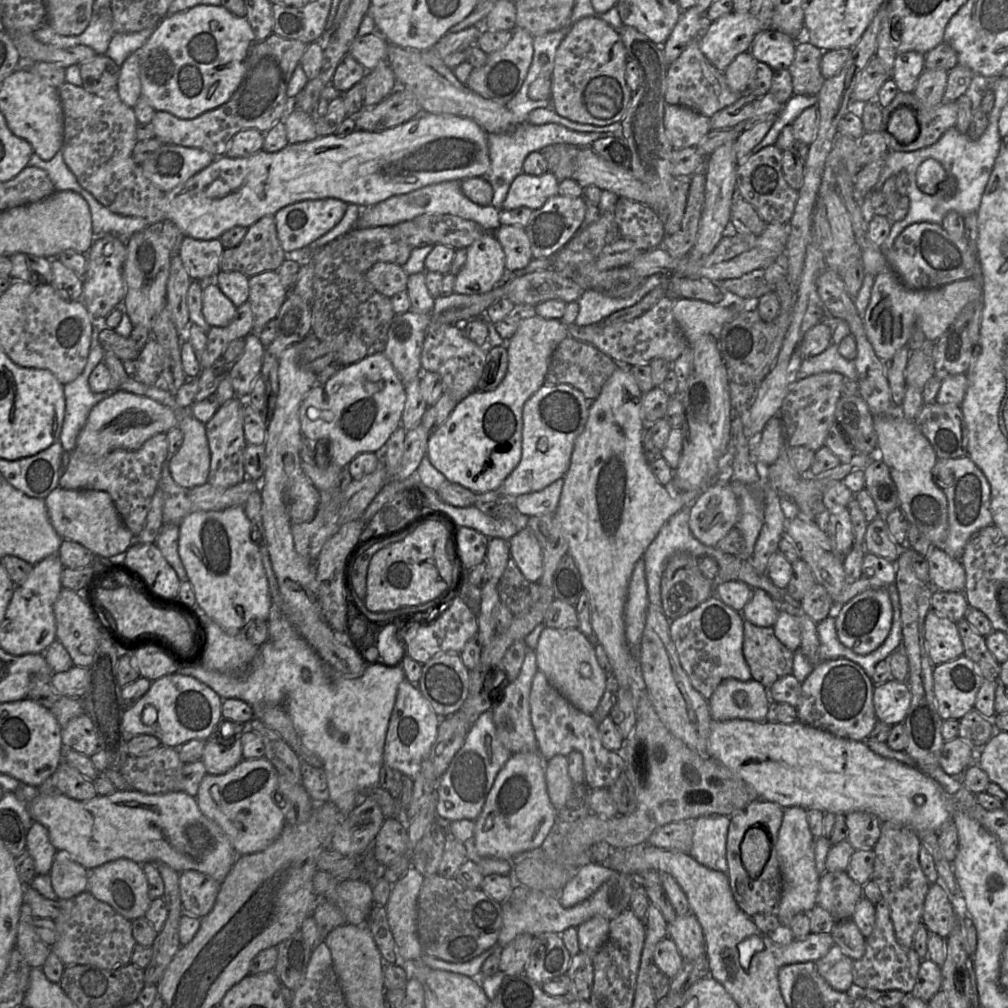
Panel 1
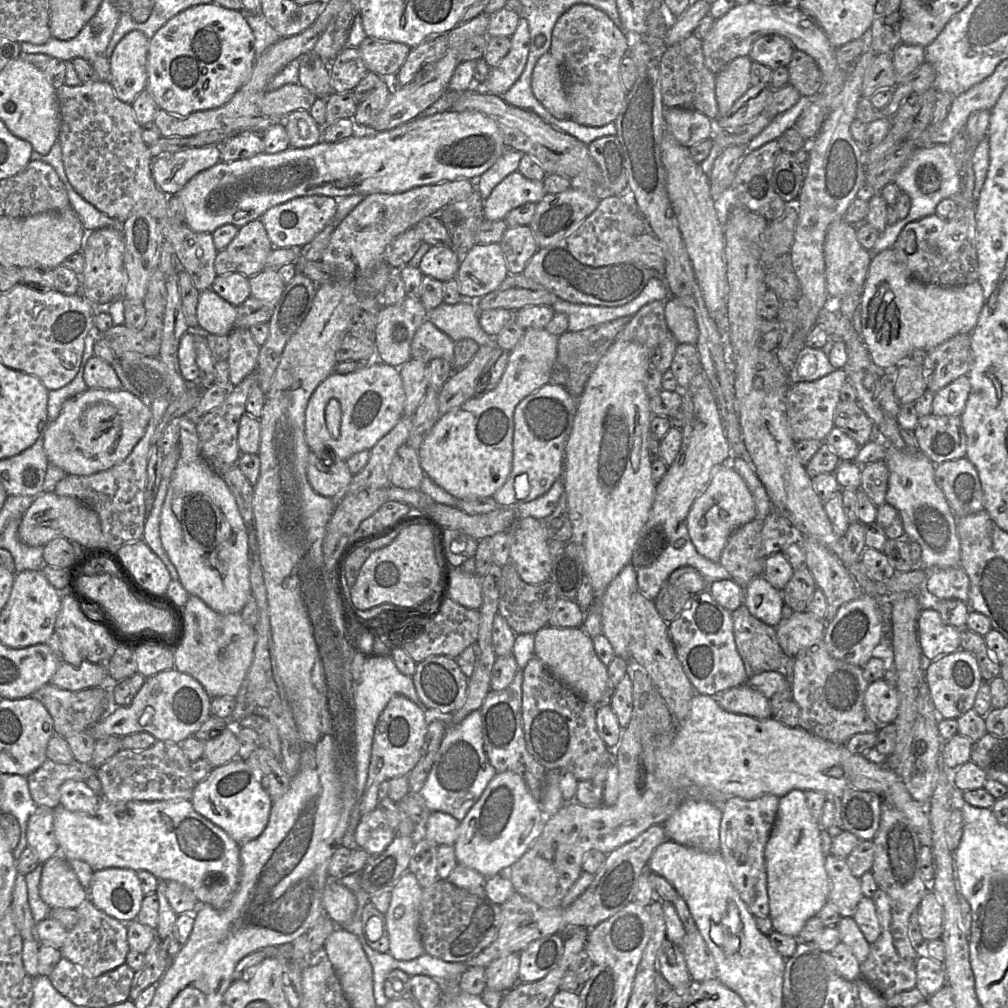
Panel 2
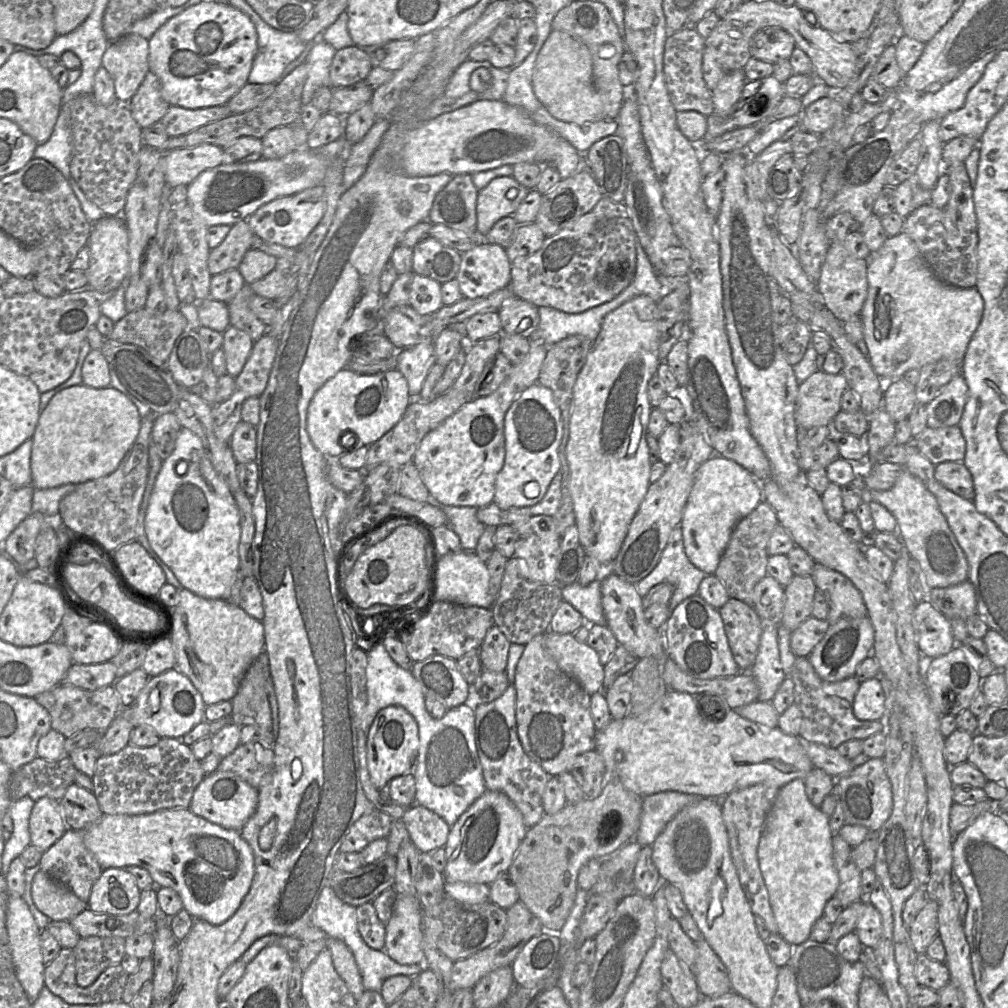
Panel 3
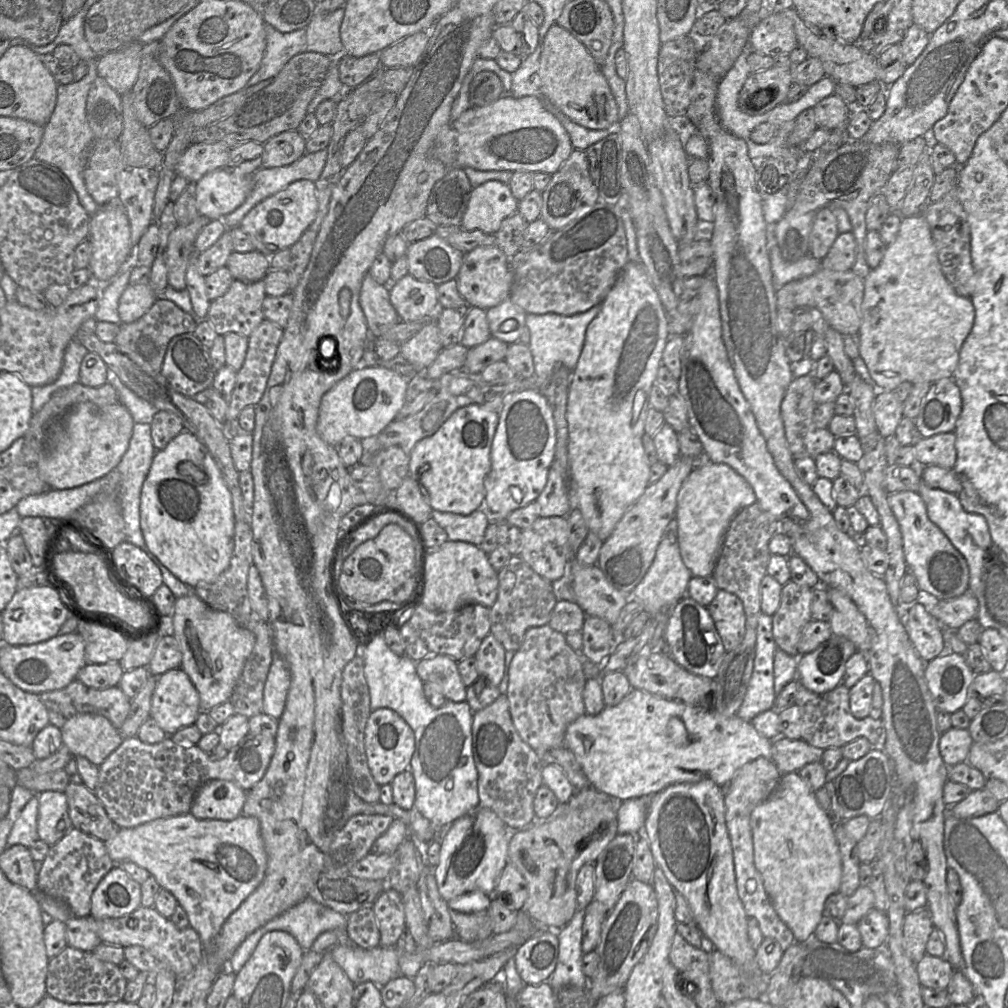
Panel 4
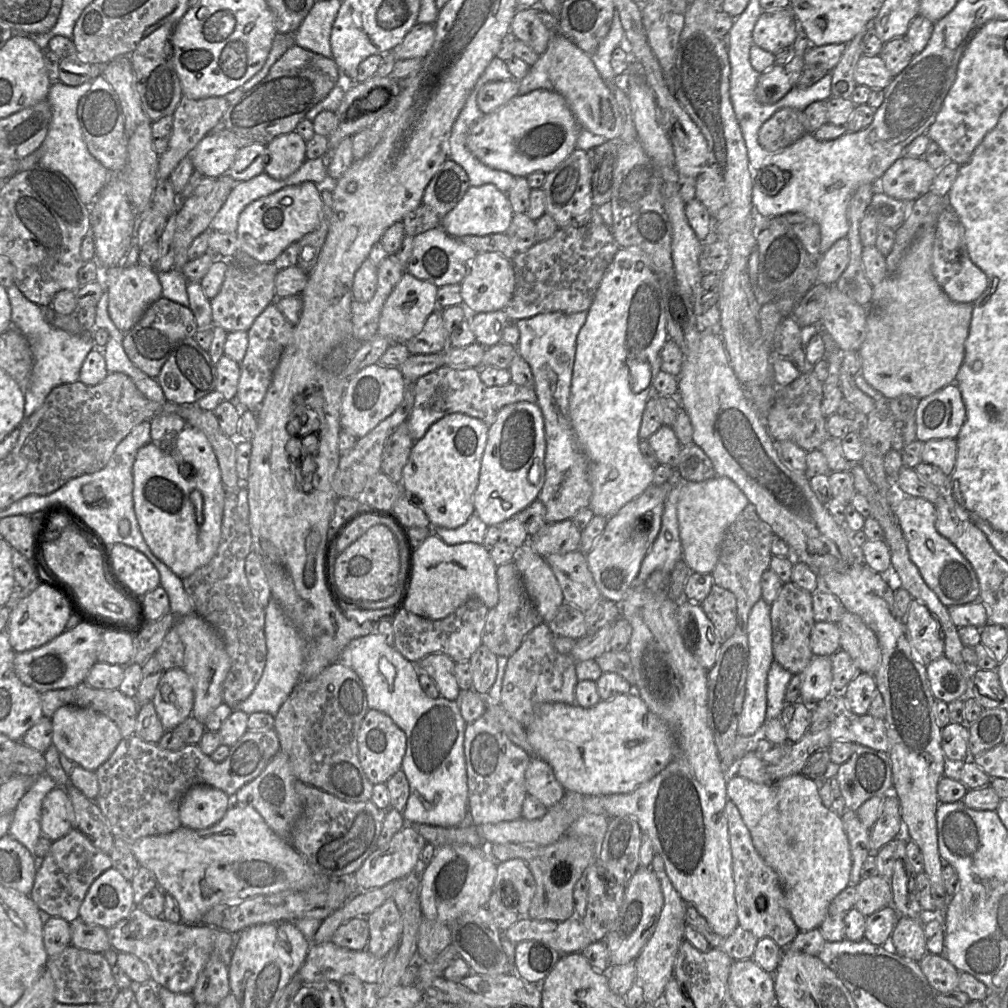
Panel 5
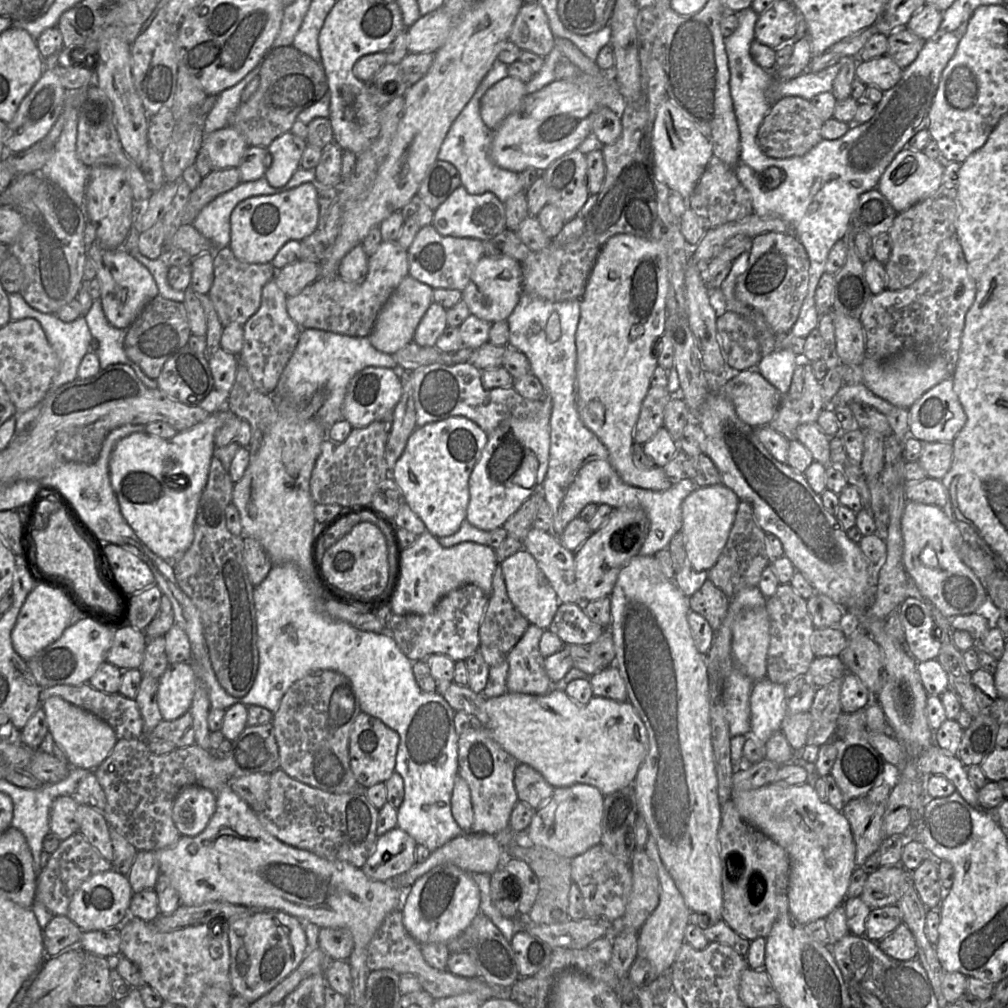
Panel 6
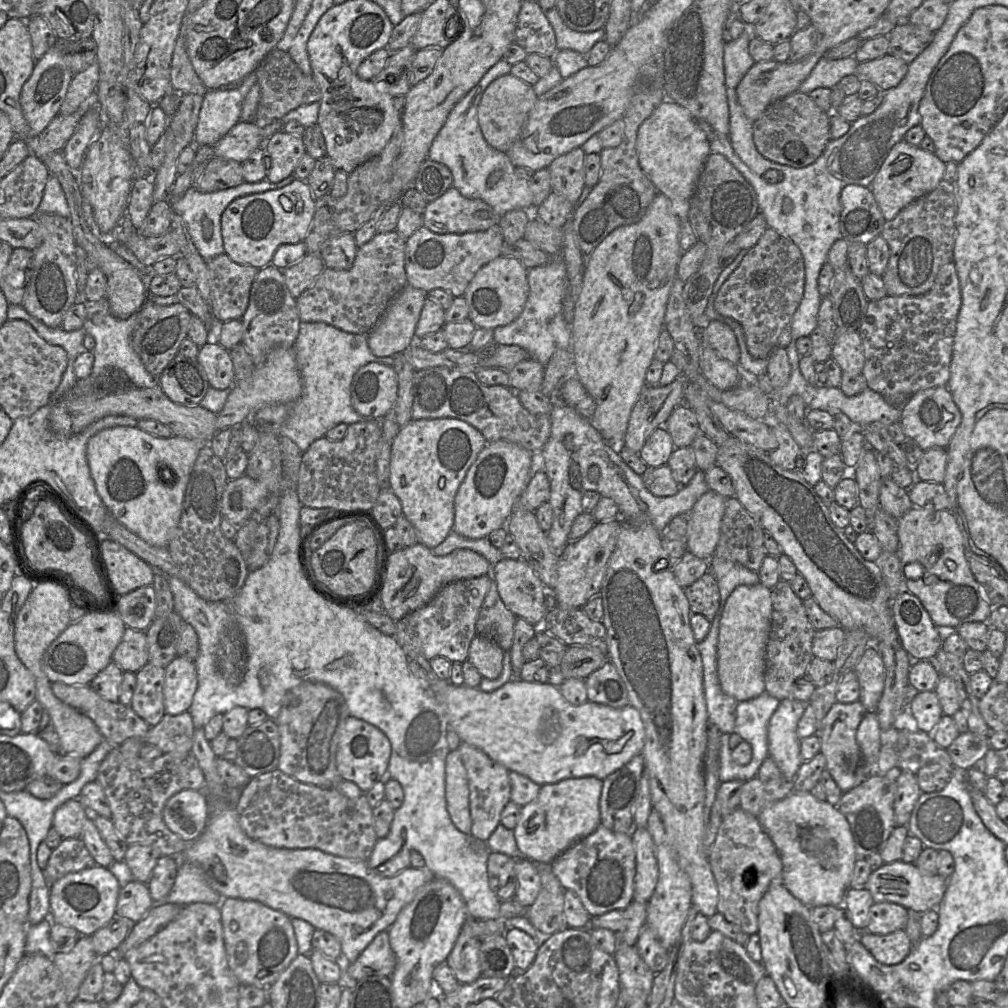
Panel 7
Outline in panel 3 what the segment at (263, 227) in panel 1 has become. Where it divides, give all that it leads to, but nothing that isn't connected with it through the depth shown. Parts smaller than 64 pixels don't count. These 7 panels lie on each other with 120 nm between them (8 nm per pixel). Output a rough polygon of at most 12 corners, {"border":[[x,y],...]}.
{"border":[[247,221],[231,226],[210,251],[211,275],[238,269],[255,236]]}

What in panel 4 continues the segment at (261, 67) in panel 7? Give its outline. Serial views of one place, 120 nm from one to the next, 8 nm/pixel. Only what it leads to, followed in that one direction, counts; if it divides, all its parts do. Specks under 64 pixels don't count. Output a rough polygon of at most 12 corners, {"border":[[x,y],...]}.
{"border":[[295,55],[192,144],[232,149],[297,130],[331,57]]}

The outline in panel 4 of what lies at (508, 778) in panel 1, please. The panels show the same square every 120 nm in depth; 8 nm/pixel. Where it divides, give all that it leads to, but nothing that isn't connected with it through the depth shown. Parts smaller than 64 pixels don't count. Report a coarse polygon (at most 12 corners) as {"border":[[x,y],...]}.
{"border":[[479,806],[444,831],[435,878],[449,902],[492,896],[512,833]]}

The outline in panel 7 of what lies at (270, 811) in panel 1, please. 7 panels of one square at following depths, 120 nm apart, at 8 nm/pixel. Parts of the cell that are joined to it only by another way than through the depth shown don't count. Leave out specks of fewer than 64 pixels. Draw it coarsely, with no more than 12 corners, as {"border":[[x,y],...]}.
{"border":[[183,789],[165,803],[168,829],[190,843],[209,821],[200,790]]}

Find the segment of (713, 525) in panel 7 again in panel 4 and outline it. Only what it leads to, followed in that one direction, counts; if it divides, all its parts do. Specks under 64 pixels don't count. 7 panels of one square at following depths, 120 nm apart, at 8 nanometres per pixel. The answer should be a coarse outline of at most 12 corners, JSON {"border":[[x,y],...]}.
{"border":[[705,459],[677,496],[680,555],[713,575],[732,518],[756,503],[747,480]]}

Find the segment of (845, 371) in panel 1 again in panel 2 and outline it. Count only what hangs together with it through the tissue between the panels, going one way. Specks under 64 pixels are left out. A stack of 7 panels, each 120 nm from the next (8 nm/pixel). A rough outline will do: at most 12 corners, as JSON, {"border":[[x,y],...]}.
{"border":[[806,346],[789,373],[792,384],[835,370],[822,349]]}

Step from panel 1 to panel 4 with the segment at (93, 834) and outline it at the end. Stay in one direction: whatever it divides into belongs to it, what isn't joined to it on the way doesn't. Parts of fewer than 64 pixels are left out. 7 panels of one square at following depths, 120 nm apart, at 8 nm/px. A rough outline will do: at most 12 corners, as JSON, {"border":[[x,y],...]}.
{"border":[[186,813],[104,842],[146,869],[210,946],[260,885],[256,817]]}

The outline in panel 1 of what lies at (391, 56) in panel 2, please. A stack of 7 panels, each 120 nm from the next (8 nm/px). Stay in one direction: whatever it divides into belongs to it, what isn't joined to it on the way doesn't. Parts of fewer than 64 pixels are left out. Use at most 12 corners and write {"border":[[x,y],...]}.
{"border":[[357,35],[349,54],[370,71],[387,59],[387,39]]}

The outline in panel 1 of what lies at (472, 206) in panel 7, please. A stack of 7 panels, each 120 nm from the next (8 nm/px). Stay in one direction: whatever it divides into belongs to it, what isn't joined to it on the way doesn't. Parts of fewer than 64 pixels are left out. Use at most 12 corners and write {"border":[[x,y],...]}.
{"border":[[550,171],[523,172],[512,182],[501,210],[537,210],[559,195]]}

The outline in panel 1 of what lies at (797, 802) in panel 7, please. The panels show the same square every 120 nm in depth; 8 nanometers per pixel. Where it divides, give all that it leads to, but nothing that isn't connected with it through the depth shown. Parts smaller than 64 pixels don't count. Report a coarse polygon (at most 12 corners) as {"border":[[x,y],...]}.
{"border":[[784,808],[776,842],[777,917],[816,904],[820,876],[807,810]]}

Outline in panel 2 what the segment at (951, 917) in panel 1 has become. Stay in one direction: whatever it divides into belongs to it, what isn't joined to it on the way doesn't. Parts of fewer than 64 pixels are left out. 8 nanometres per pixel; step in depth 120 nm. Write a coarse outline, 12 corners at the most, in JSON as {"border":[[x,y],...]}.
{"border":[[928,890],[918,907],[925,942],[939,939],[943,907]]}

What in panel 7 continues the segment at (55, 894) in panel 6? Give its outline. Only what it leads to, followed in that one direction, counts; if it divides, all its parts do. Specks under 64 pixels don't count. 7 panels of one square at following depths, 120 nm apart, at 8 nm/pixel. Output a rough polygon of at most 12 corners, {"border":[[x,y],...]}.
{"border":[[81,838],[63,839],[43,874],[50,887],[96,862]]}

